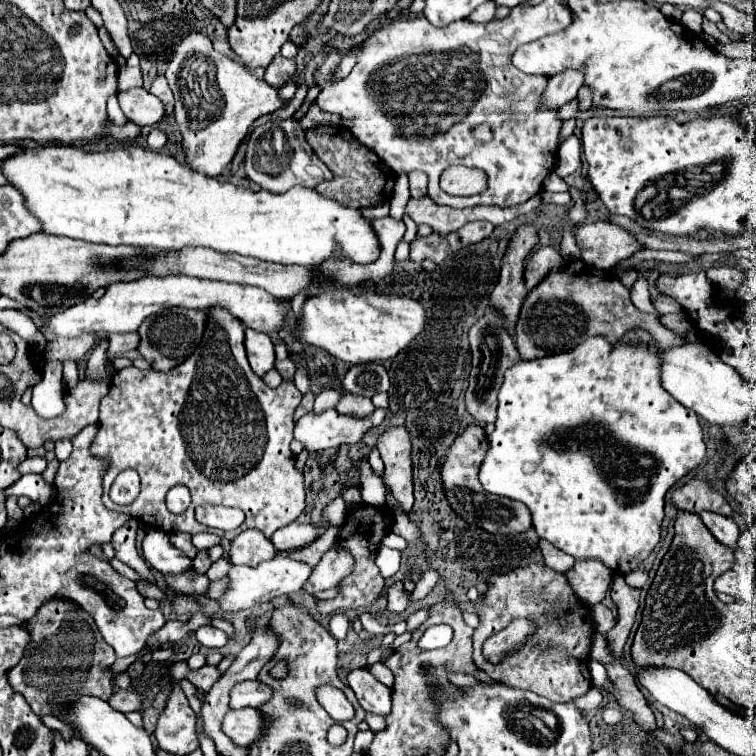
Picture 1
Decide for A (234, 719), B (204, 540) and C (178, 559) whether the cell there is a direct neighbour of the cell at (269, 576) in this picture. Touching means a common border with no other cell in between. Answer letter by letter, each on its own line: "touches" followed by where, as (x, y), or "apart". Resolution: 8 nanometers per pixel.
A: apart
B: apart
C: apart

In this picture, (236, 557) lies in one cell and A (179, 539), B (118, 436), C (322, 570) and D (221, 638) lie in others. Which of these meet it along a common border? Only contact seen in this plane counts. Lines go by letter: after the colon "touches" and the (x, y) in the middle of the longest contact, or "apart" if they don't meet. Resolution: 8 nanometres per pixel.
A: apart
B: touches (253, 528)
C: apart
D: apart

